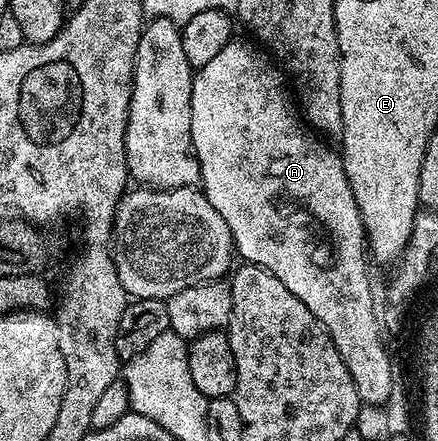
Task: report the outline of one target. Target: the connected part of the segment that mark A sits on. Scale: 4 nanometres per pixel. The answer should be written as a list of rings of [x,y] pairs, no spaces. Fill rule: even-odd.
[[[230,41],[227,45],[223,45],[223,49],[219,49],[219,53],[212,61],[207,61],[207,65],[196,68],[193,76],[191,137],[193,138],[193,151],[197,154],[197,160],[201,166],[200,190],[204,191],[207,201],[211,201],[211,205],[215,205],[215,213],[219,213],[219,217],[223,217],[223,221],[227,221],[227,229],[233,238],[236,254],[240,258],[242,255],[242,260],[245,263],[254,263],[255,266],[267,269],[272,275],[279,277],[279,281],[283,281],[283,285],[287,285],[287,289],[291,289],[291,293],[295,293],[295,297],[299,297],[299,301],[303,301],[303,305],[307,305],[307,309],[311,309],[311,313],[315,313],[317,320],[325,326],[335,349],[339,349],[339,357],[343,357],[343,361],[355,381],[355,389],[359,393],[362,404],[385,405],[387,401],[384,397],[385,391],[389,391],[387,380],[389,363],[383,357],[383,353],[387,343],[386,340],[381,340],[381,323],[377,320],[376,309],[373,308],[373,287],[369,284],[370,264],[367,262],[365,226],[361,220],[359,205],[355,205],[355,197],[351,193],[351,185],[347,181],[347,173],[341,164],[340,154],[334,148],[332,151],[329,148],[332,146],[318,138],[303,122],[302,116],[291,98],[290,88],[283,82],[282,72],[270,62],[266,52],[258,49],[252,42],[249,42],[250,44],[237,42]]]

